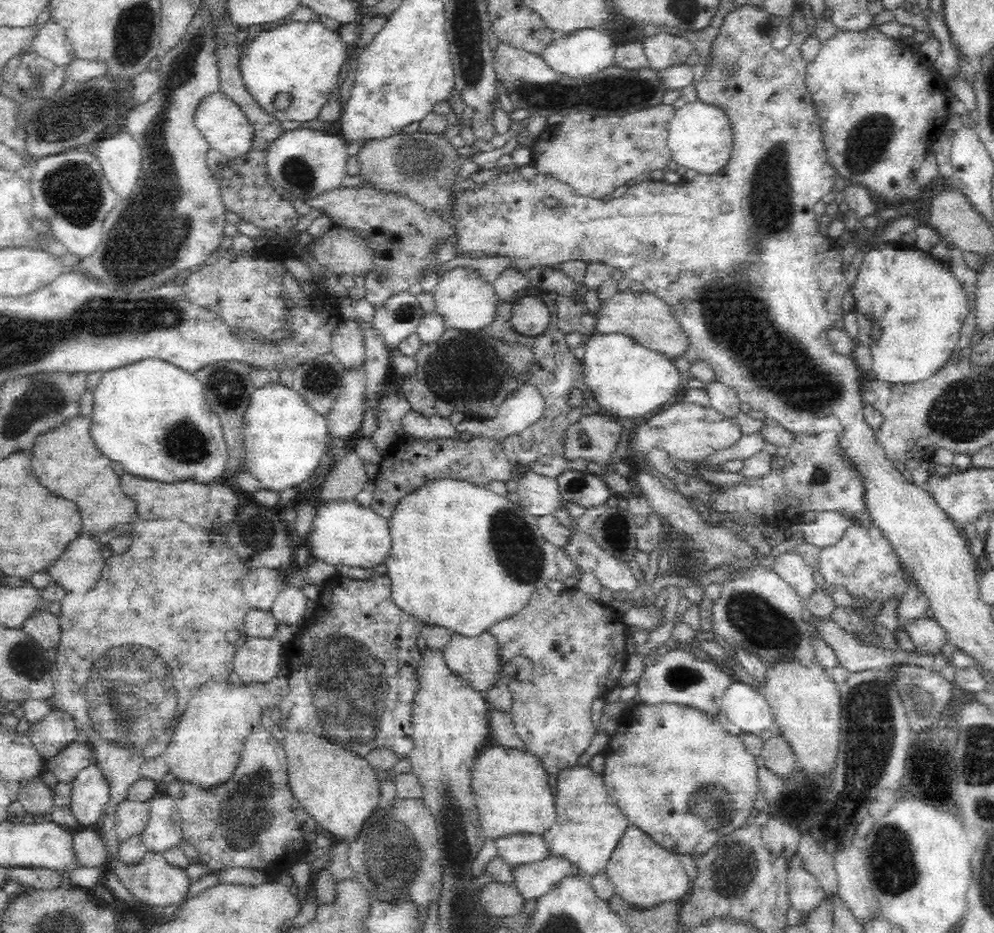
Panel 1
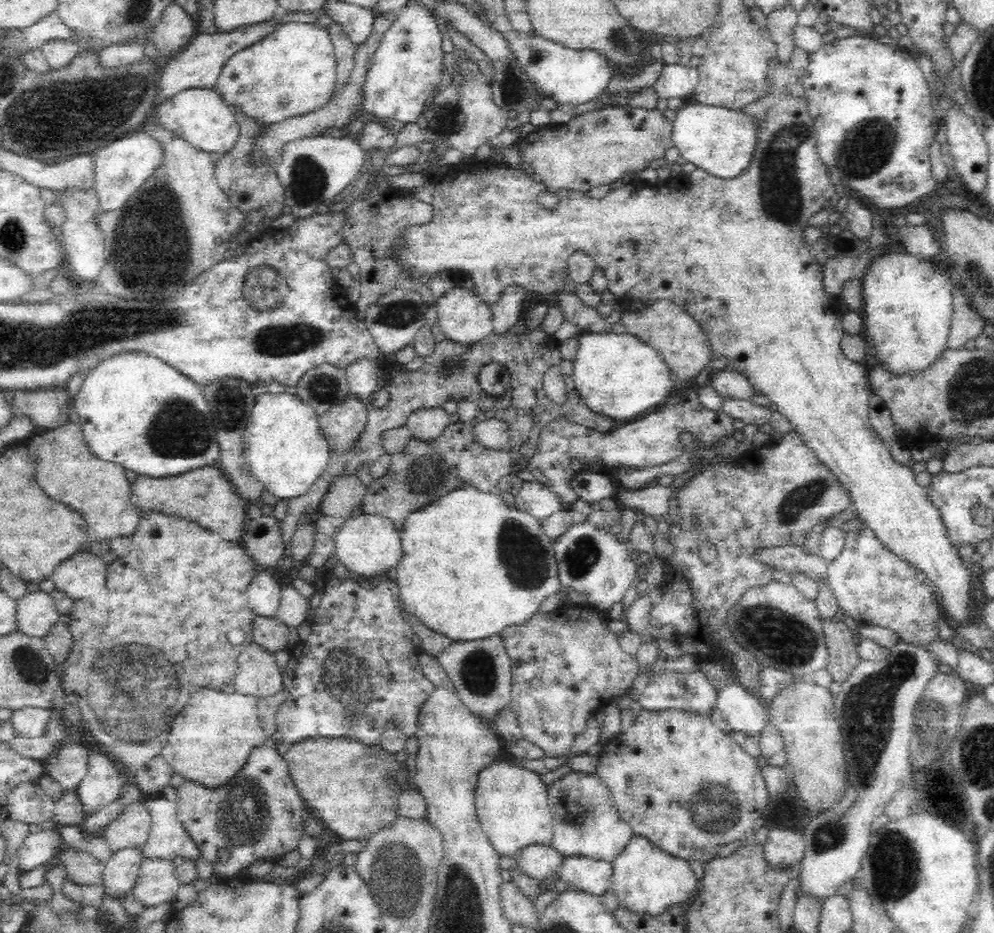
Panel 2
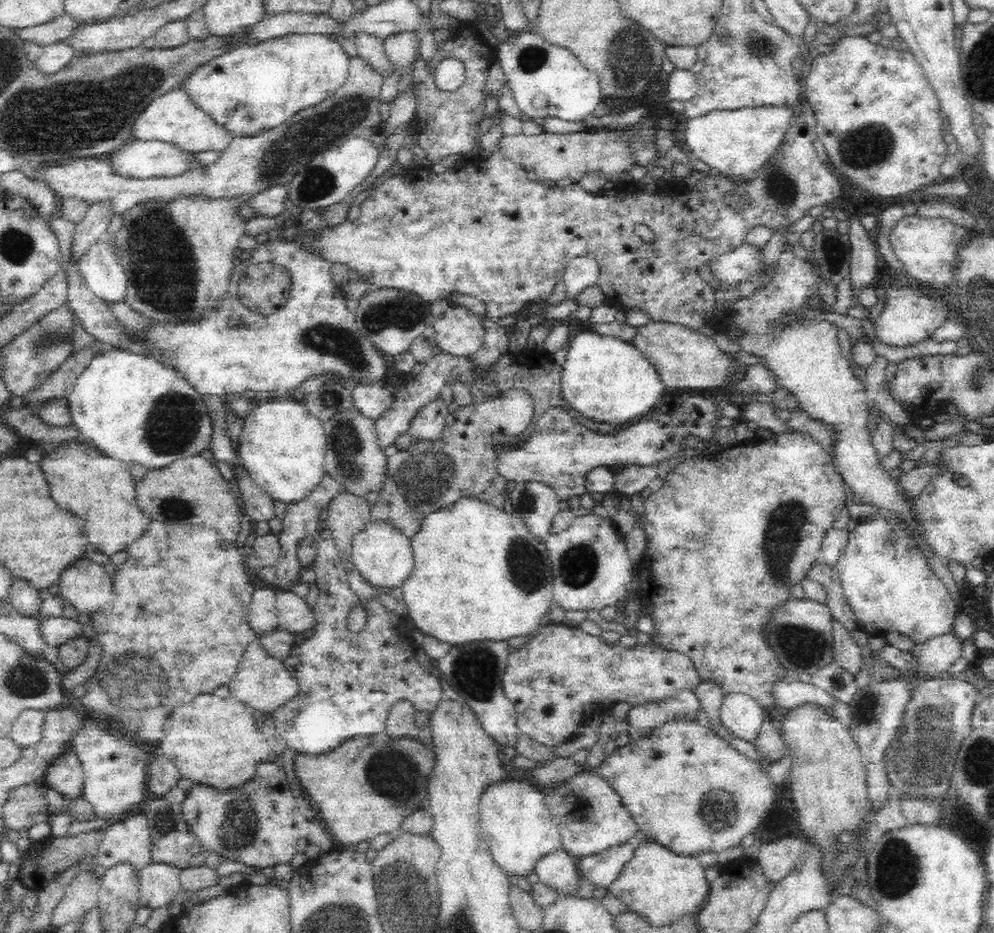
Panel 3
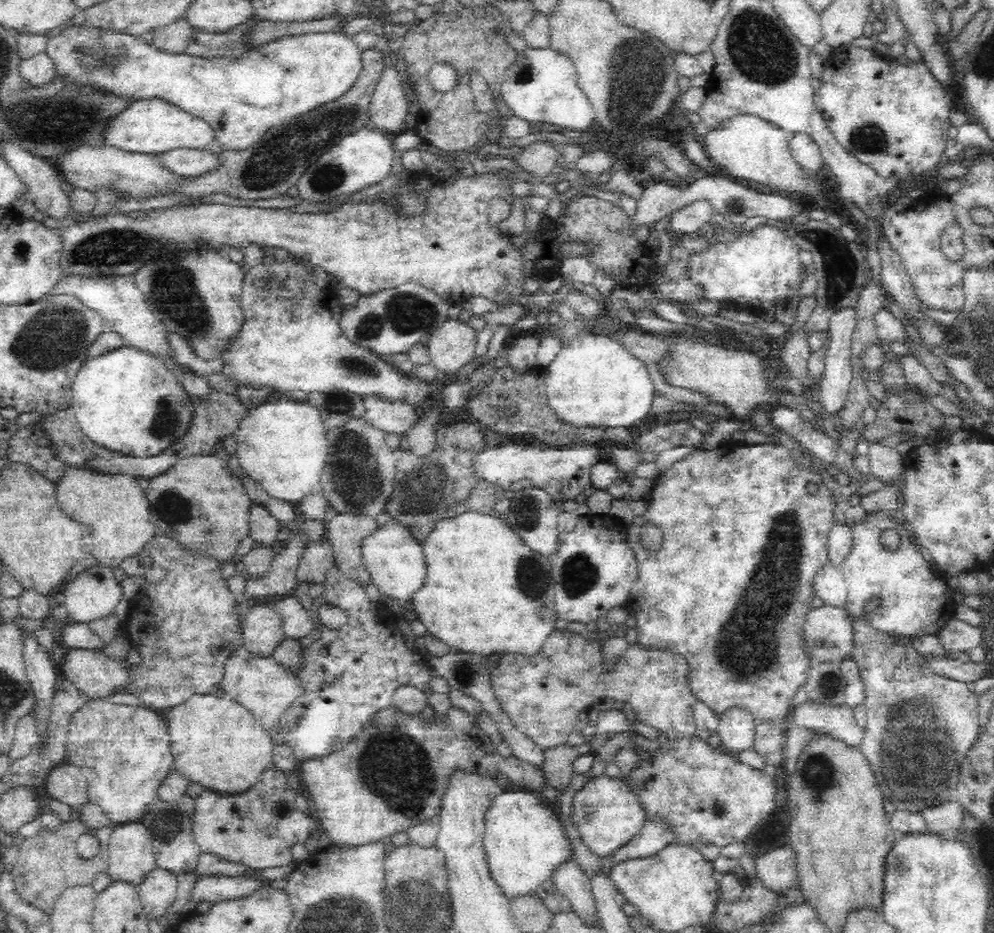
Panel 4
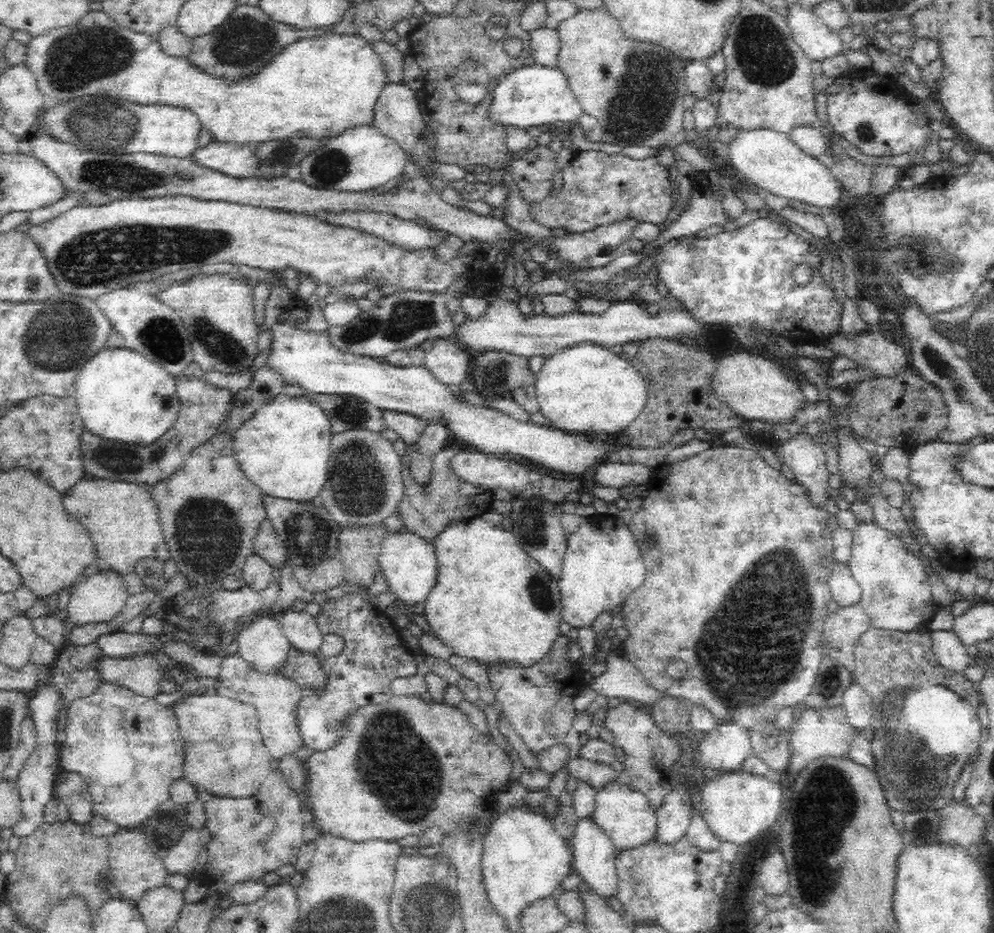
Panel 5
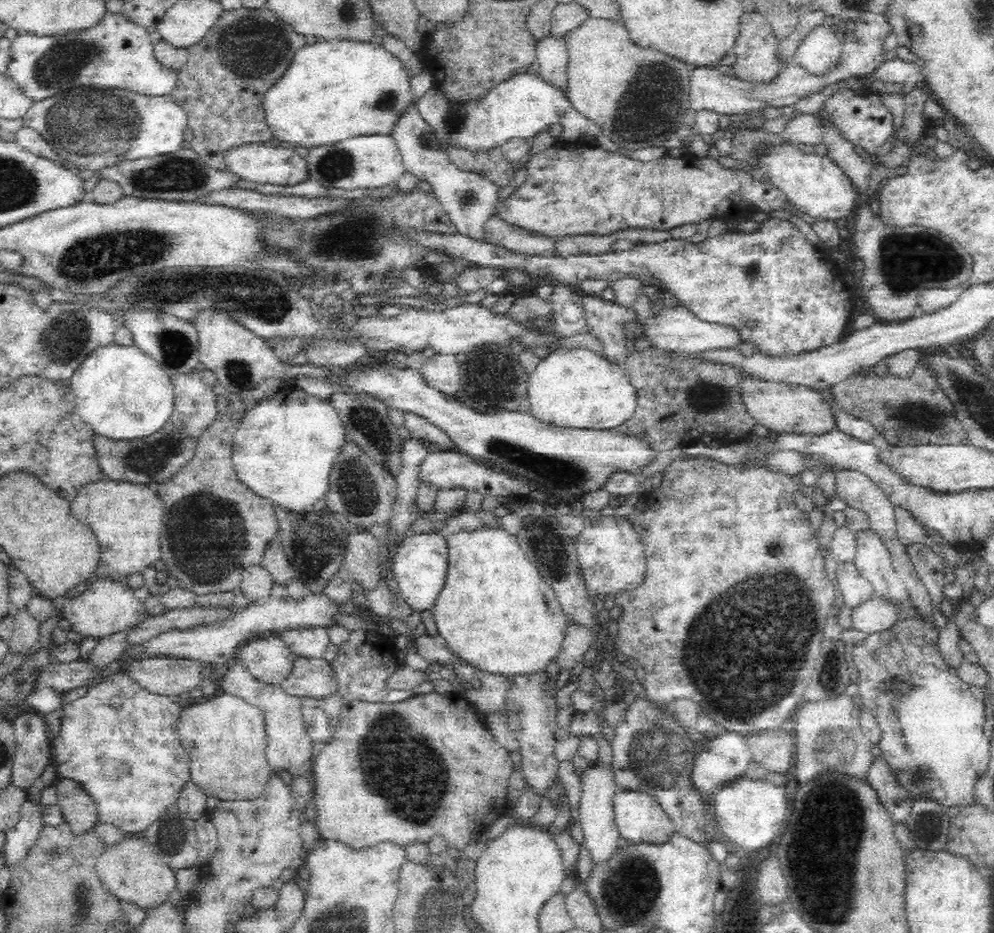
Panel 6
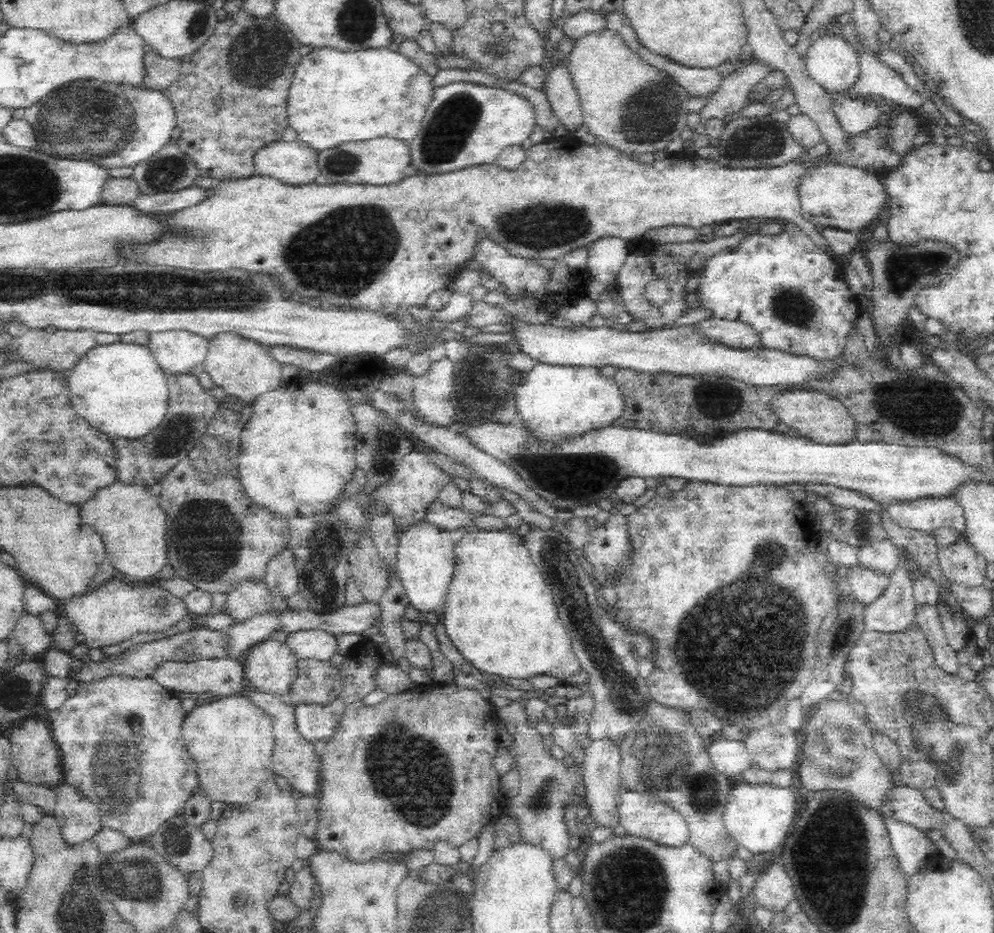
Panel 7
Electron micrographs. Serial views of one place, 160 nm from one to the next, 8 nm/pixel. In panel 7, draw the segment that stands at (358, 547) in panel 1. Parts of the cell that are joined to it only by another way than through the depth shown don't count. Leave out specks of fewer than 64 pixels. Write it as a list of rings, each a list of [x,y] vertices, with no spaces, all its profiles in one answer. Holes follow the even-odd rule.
[[[422,520],[410,525],[398,536],[398,568],[409,602],[422,614],[442,607],[450,590],[456,555],[450,531]]]

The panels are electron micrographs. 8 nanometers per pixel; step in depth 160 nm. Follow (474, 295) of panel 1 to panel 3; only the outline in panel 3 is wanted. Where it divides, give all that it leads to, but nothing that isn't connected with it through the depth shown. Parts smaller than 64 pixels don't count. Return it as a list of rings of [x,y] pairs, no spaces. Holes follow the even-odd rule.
[[[450,306],[441,317],[436,317],[431,326],[434,329],[433,345],[438,346],[440,354],[452,357],[470,357],[482,344],[487,323],[465,307]]]

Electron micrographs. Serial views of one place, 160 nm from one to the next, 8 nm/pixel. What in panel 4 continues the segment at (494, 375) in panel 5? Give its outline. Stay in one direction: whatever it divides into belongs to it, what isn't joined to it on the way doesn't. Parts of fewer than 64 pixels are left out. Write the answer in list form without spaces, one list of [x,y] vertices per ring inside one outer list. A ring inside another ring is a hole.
[[[523,337],[514,340],[512,346],[502,350],[494,360],[498,365],[508,366],[524,375],[532,372],[537,365],[538,339]]]

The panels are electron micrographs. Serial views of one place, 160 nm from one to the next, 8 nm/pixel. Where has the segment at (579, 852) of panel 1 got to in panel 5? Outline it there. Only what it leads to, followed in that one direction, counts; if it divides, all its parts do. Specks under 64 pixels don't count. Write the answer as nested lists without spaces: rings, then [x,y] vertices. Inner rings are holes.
[[[614,780],[599,790],[595,797],[596,820],[612,837],[619,851],[657,839],[659,833],[657,809],[652,806],[651,799],[646,793],[631,789],[628,785],[617,783]]]

